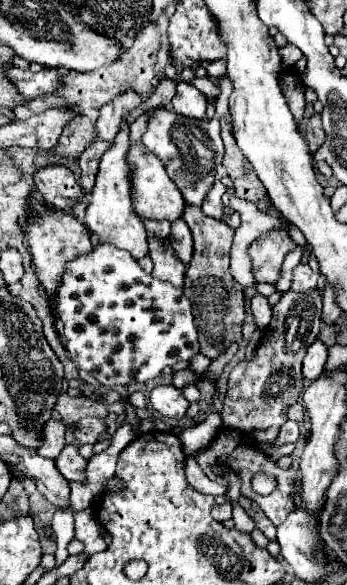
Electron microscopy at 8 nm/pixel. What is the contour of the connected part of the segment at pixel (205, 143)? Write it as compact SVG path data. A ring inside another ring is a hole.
M154 110L148 118L148 130L142 136L142 144L148 152L158 156L174 180L178 190L182 192L186 204L200 206L206 192L214 184L214 170L222 162L224 146L220 138L220 124L216 118L196 120L188 116L178 116L172 110Z

